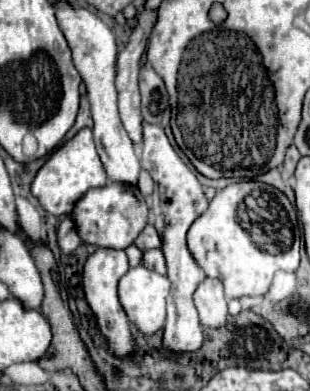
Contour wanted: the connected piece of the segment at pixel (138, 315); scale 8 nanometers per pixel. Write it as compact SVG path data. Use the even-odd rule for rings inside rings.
M133 267L119 281L119 301L129 321L145 335L153 335L165 325L165 303L171 281L165 275Z

